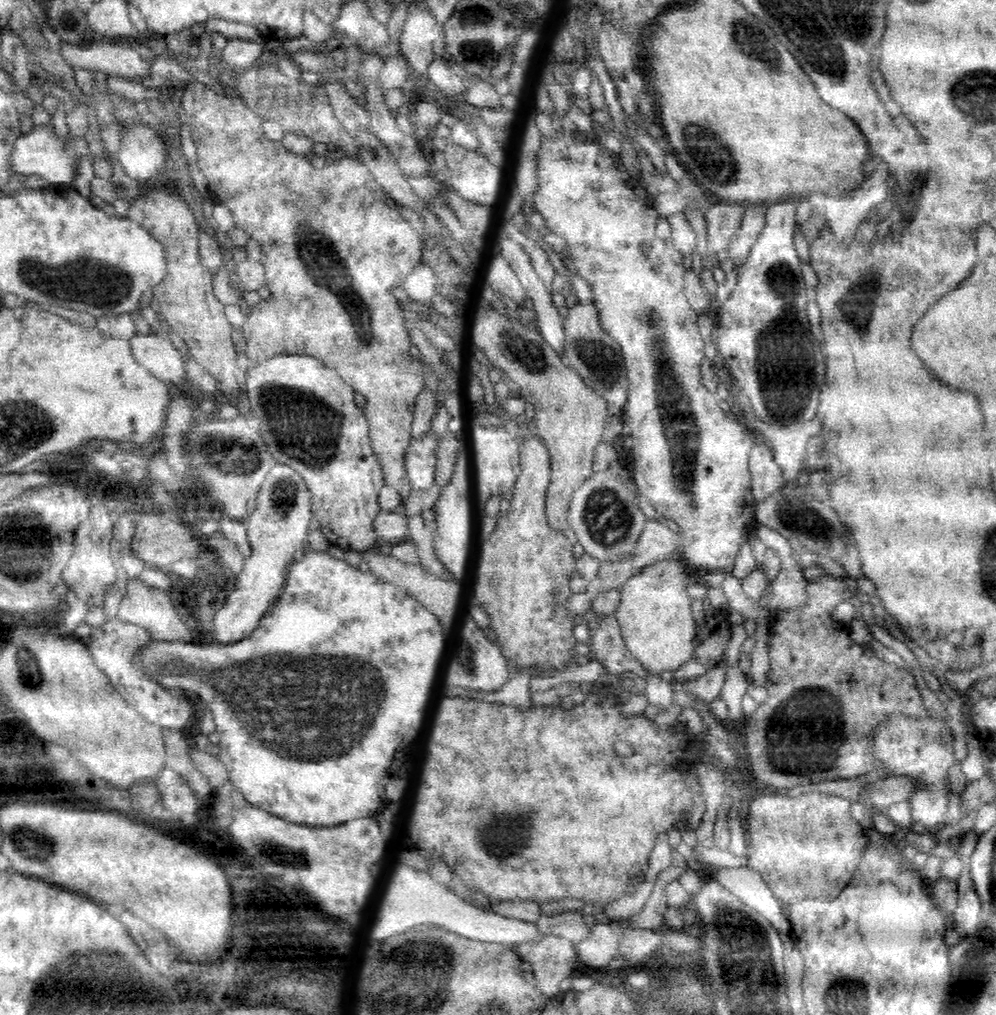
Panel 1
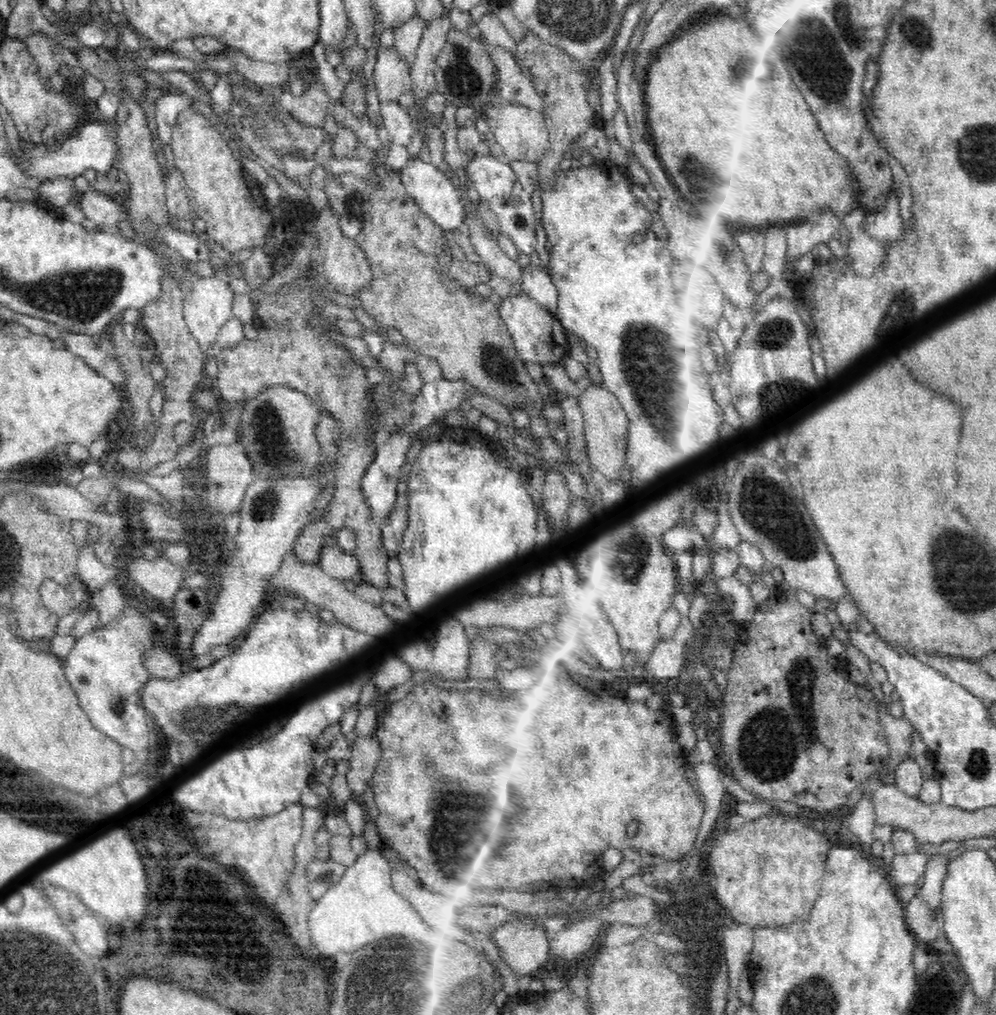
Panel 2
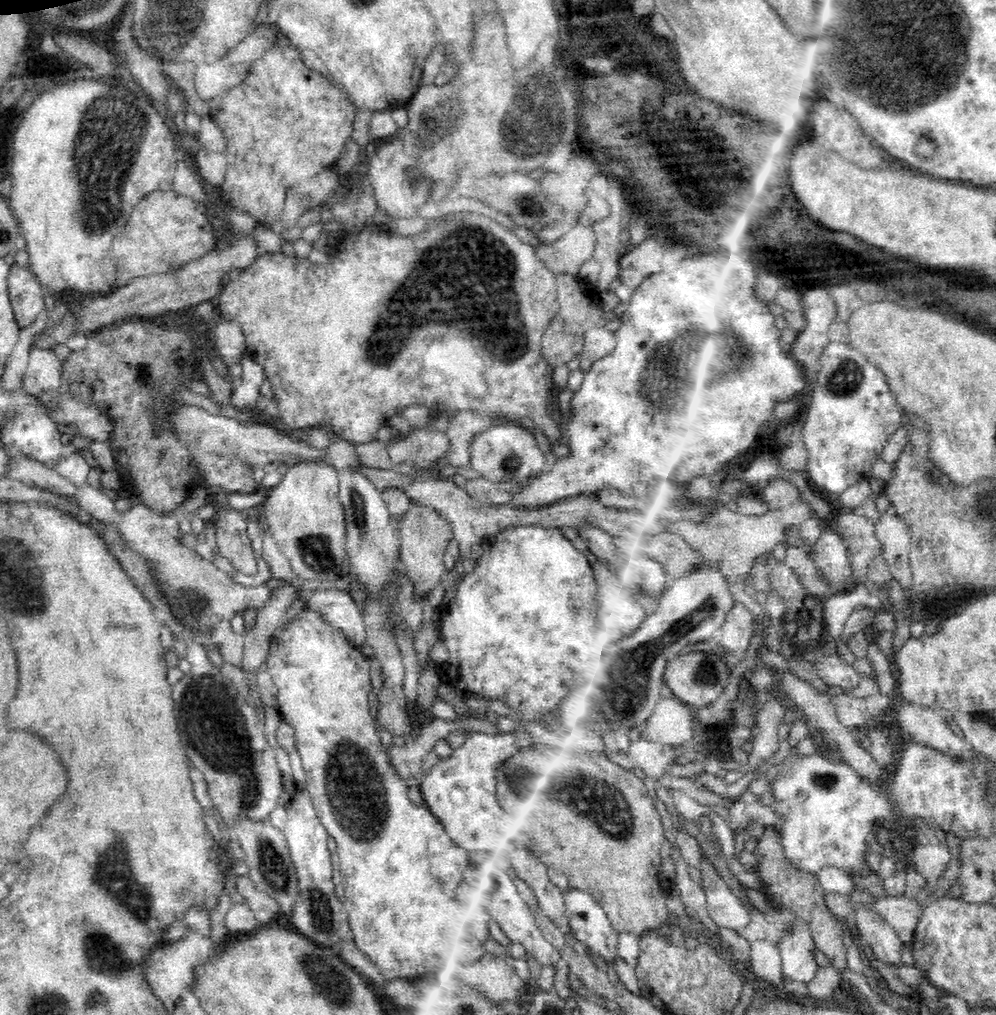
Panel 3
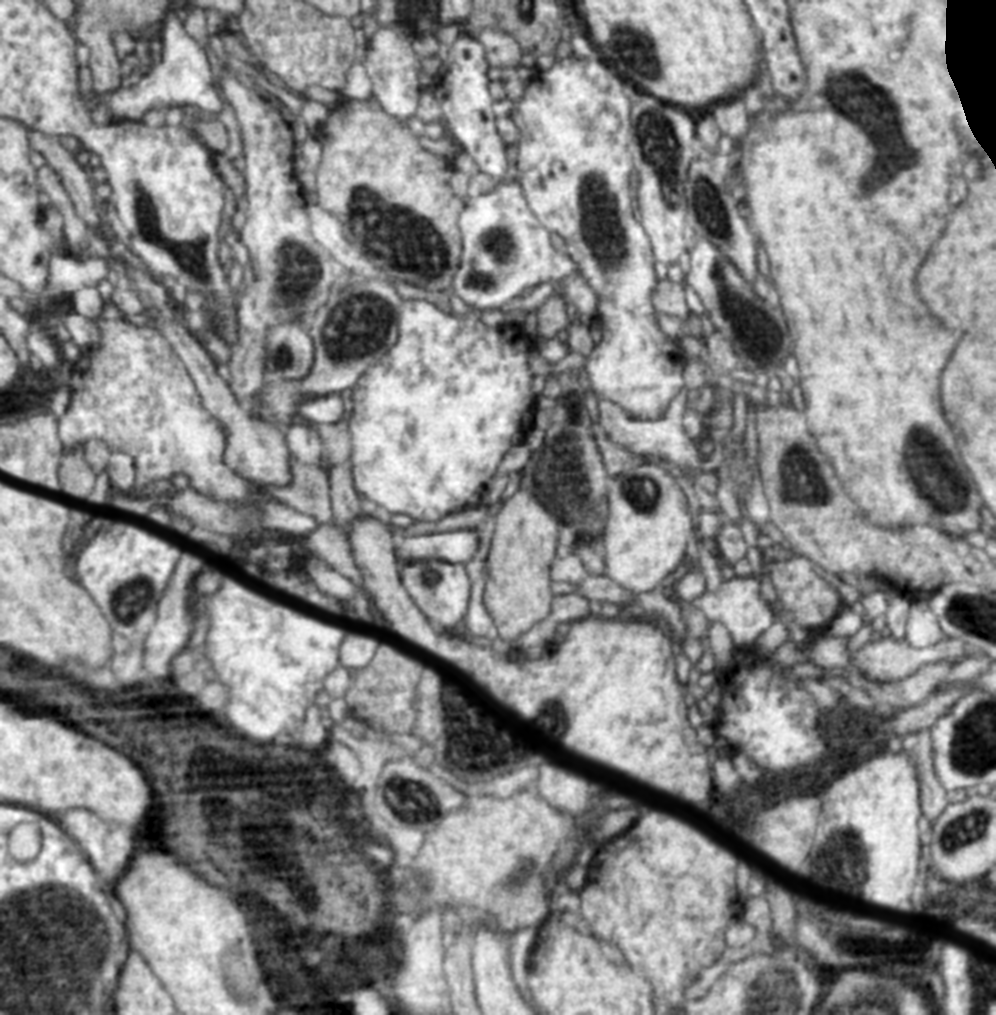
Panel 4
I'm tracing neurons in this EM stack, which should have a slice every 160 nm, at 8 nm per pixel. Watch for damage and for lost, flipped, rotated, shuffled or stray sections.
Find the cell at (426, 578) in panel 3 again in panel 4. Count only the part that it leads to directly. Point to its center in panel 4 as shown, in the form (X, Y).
(517, 596)

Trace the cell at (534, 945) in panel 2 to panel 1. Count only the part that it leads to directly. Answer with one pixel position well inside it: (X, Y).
(555, 958)

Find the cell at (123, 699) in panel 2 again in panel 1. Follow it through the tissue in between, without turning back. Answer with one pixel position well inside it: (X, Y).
(112, 646)

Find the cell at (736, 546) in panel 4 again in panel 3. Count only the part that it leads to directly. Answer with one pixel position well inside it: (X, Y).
(231, 537)

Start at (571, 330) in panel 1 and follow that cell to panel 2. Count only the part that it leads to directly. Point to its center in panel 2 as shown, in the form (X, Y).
(606, 423)

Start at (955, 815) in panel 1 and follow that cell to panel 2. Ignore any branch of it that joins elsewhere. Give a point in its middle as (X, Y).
(929, 824)

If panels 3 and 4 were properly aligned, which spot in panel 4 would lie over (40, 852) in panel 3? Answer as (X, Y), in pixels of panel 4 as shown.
(929, 209)

